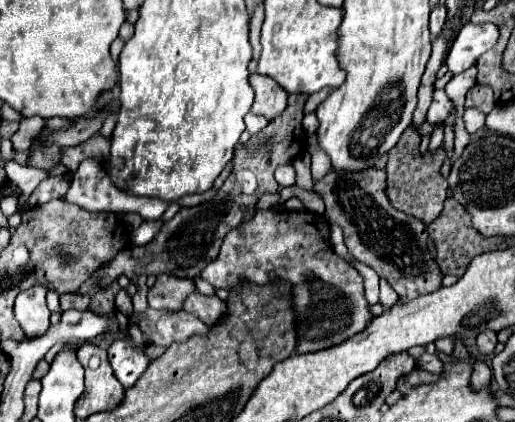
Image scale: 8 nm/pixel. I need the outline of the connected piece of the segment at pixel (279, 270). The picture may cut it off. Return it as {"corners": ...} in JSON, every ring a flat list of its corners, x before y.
{"corners":[[256,211,256,215,232,229,222,243,220,255,206,265,200,273,202,279,212,283,214,287,222,287,226,291,238,291,242,281,250,281,256,285,266,285,276,279,288,279,292,283,294,307,298,317,298,349,296,353,314,353,320,349,334,347,352,335,360,333,370,323,368,301,364,297,364,283,360,273,348,265,342,257,338,257,328,241,330,225,322,215,310,211]]}

